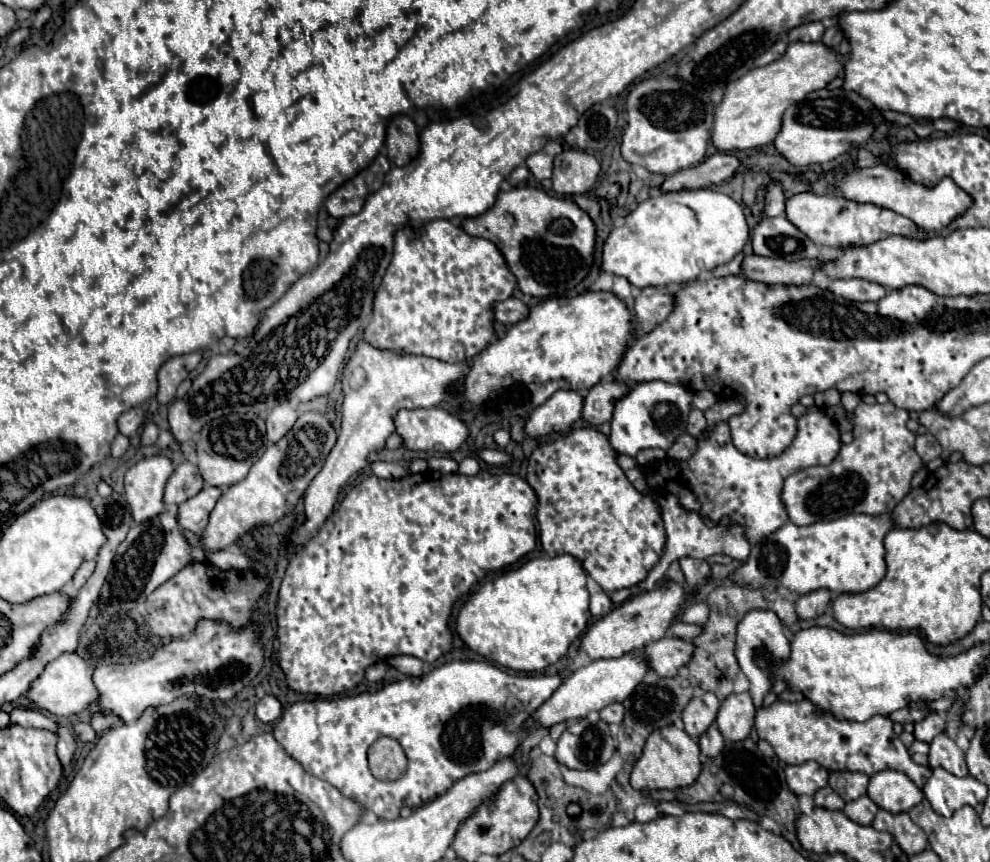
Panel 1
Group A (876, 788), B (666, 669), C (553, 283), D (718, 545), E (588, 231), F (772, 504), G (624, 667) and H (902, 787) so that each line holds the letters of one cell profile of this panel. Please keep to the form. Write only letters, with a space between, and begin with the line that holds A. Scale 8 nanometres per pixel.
A H
B
C E
D
F
G

